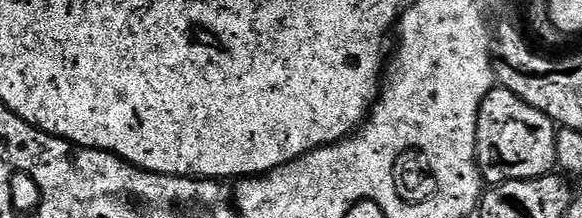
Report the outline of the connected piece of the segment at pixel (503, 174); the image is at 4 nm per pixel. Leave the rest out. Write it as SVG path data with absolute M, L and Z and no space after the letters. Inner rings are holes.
M495 87L478 112L476 155L483 182L491 186L504 181L532 180L553 174L558 163L558 129L544 111L524 103L512 91ZM491 181L491 182L490 182Z

